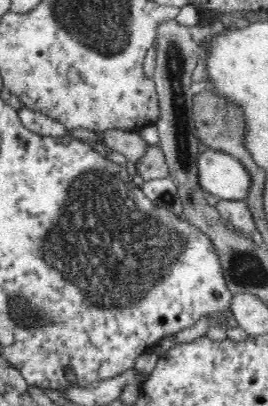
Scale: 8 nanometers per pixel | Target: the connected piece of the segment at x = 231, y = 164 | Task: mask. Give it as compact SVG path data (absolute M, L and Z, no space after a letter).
M211 149L200 152L197 170L199 184L207 194L227 201L241 201L247 196L250 177L232 155Z

